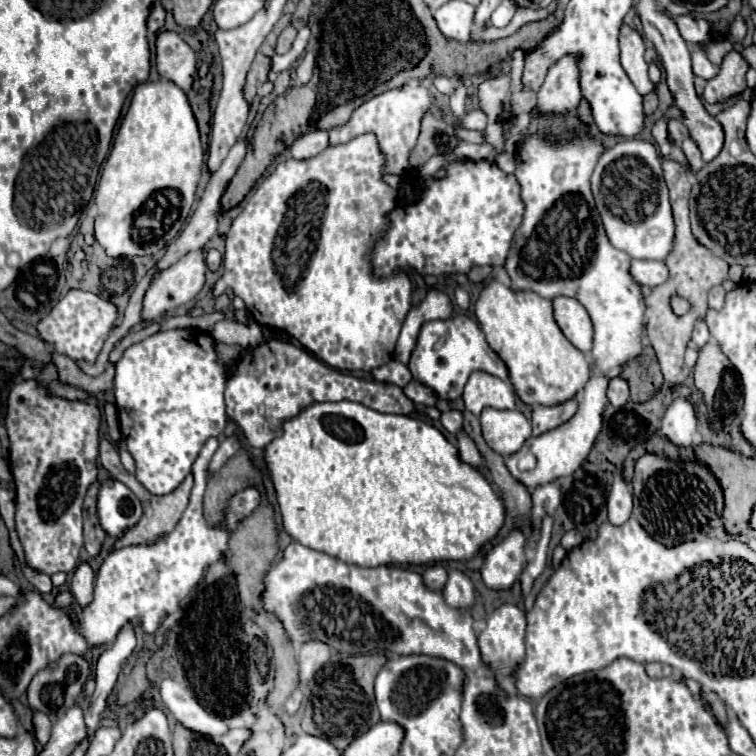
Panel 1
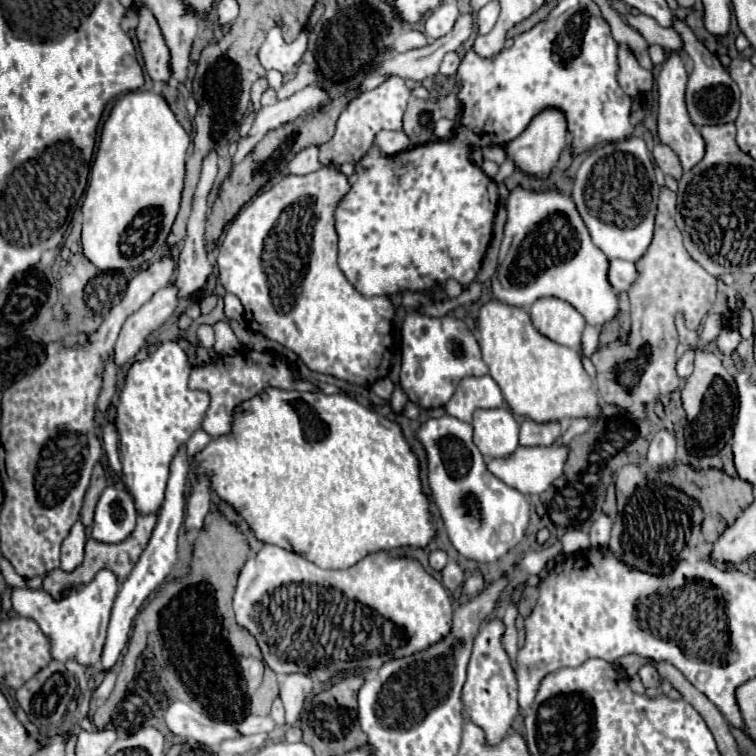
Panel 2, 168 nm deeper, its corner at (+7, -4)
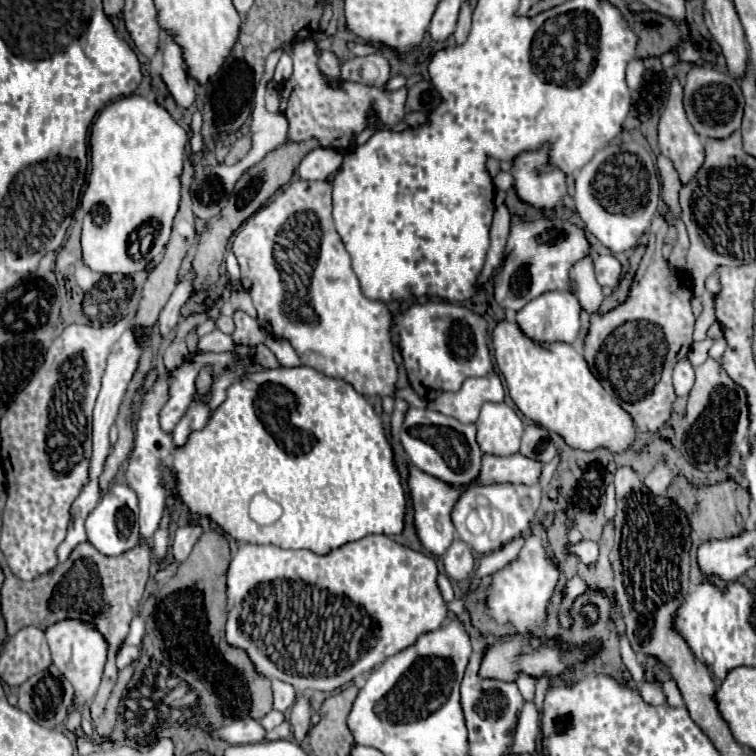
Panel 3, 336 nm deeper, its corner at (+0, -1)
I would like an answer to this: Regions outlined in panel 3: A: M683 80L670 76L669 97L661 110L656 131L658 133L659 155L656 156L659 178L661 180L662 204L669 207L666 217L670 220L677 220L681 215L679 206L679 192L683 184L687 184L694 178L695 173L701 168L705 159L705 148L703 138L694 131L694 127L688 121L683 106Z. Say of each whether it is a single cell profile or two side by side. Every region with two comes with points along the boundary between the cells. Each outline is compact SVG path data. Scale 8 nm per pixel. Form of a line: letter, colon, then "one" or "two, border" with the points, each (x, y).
A: two, border (659, 153), (663, 153), (671, 161), (682, 184)

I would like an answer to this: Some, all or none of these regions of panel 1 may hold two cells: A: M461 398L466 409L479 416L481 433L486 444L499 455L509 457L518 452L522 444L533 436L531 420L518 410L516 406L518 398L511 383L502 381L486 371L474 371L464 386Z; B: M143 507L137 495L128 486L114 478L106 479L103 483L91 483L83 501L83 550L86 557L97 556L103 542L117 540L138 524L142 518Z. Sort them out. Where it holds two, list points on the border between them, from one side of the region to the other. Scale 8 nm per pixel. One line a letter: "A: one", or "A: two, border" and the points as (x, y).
A: two, border (516, 408), (501, 409), (487, 406), (479, 416)
B: two, border (99, 483), (96, 498), (96, 515), (101, 528), (107, 536)

